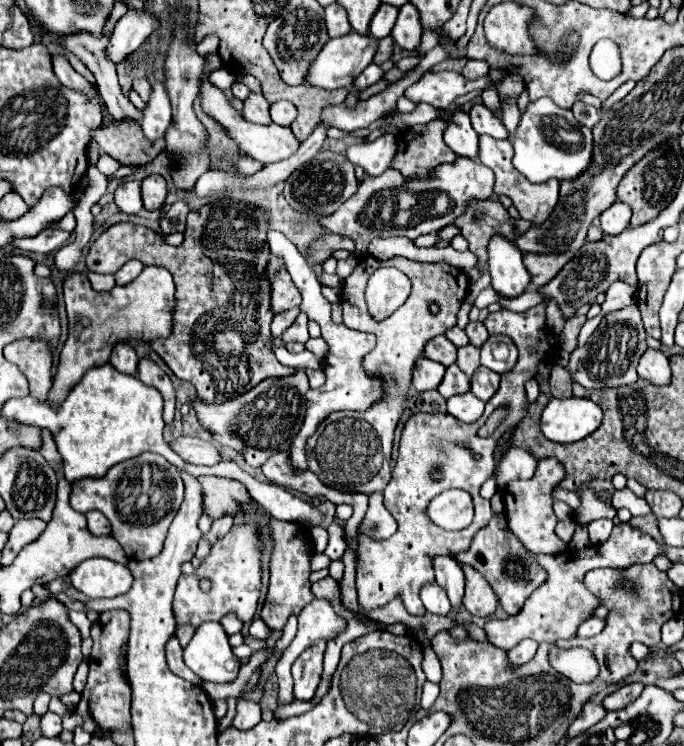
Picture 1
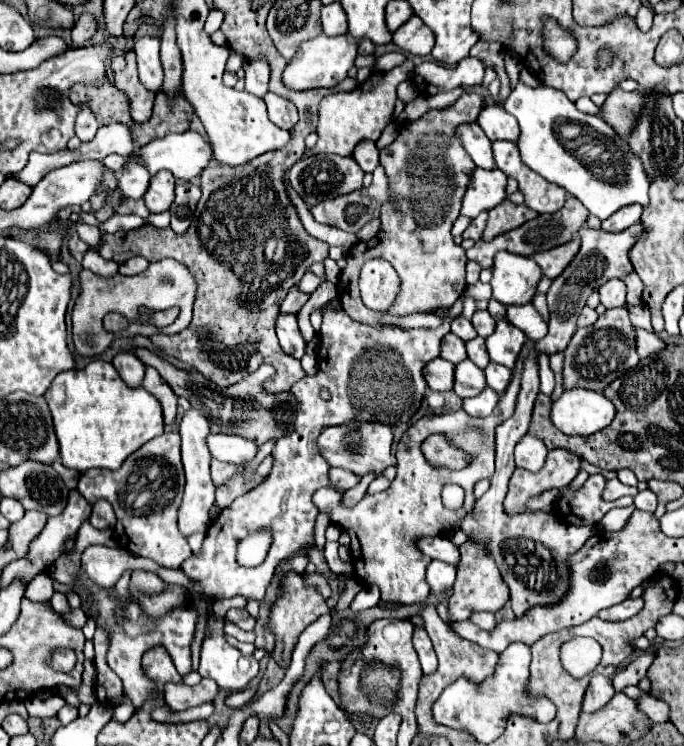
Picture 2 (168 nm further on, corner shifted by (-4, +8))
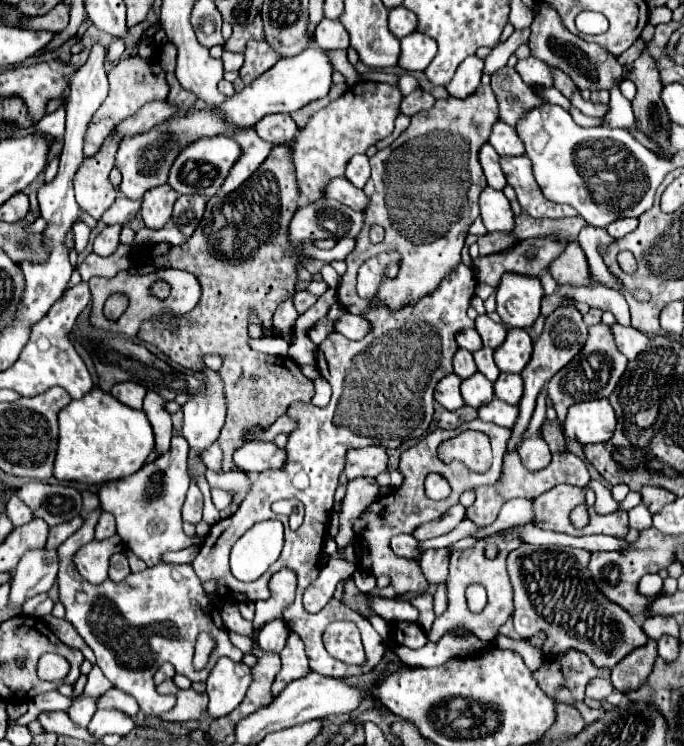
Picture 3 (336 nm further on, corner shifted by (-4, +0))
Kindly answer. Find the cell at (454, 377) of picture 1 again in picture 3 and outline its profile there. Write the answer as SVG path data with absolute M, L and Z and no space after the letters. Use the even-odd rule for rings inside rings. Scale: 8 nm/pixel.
M476 372L470 378L462 380L460 392L462 392L464 402L468 406L472 406L472 408L480 408L482 404L486 404L486 402L490 402L494 398L492 382L486 376L482 376L480 372Z

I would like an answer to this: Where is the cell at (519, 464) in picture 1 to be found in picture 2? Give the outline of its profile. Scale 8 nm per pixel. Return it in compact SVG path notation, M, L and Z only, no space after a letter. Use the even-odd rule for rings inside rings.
M526 434L518 444L516 444L516 464L522 468L538 472L546 460L548 448L544 446L544 442L532 434Z

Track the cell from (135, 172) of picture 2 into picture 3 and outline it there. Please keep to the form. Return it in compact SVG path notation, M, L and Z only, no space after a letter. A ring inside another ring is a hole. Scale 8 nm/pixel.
M308 46L298 56L280 58L270 68L270 72L264 72L258 80L254 80L242 92L236 92L234 96L230 96L222 104L222 108L204 110L204 112L192 110L182 118L164 120L162 124L154 126L152 130L148 130L144 134L124 138L116 152L116 168L122 172L120 194L124 194L130 200L142 200L150 188L166 184L168 170L170 170L176 154L182 150L182 146L186 146L186 140L192 142L196 138L216 136L228 128L254 126L260 118L264 118L268 114L294 112L294 110L300 110L302 106L306 106L308 102L324 98L332 86L332 72L334 72L334 68L332 68L328 52Z

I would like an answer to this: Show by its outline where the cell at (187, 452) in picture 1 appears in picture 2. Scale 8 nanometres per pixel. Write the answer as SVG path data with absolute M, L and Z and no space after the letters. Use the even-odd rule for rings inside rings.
M212 434L208 440L208 448L214 458L222 462L232 462L238 466L254 460L258 452L258 446L252 440L246 440L234 434Z

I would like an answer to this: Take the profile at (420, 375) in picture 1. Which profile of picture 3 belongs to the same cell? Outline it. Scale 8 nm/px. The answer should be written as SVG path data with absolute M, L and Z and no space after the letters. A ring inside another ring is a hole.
M454 372L444 376L434 390L434 398L448 410L456 410L464 406L464 400L460 396L460 376L456 376Z

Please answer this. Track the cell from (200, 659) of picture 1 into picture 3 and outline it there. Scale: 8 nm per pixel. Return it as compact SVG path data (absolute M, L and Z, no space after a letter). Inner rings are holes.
M220 658L208 680L206 680L206 692L208 692L208 714L212 718L222 718L230 714L242 700L252 680L252 668L244 662L234 662L230 658Z

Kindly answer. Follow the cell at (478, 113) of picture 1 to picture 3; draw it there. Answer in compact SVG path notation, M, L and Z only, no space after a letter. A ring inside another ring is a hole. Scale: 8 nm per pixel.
M498 120L492 126L492 132L490 132L490 140L488 142L492 144L492 148L500 156L522 156L524 154L524 144L518 138L516 130L512 126L508 126L506 122L502 122L502 120Z

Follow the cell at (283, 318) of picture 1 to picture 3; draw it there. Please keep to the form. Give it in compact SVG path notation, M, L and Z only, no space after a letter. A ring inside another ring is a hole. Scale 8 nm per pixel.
M306 290L296 292L292 300L294 300L294 308L296 308L298 314L304 314L304 312L306 312L314 302L316 302L316 298L314 298L310 292L306 292Z

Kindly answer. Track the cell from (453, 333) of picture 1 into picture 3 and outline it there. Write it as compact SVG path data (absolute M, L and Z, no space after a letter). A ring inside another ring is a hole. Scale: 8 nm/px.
M474 328L458 332L456 342L458 342L460 348L466 348L468 352L476 352L478 348L482 348L482 340L480 340L480 336L478 336L478 332Z

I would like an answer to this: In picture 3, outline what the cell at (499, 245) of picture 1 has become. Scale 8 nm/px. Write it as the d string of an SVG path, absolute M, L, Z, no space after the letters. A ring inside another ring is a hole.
M506 274L496 288L496 312L506 326L530 328L540 314L542 296L540 278Z

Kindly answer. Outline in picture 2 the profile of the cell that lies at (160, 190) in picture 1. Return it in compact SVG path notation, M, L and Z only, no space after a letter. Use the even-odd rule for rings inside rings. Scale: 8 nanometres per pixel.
M158 172L156 176L152 176L144 200L146 208L152 214L166 212L174 202L174 176L170 176L170 172Z

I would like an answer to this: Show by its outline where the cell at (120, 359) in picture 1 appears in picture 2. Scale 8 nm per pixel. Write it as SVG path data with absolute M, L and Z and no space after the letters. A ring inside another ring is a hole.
M120 352L114 356L112 364L128 388L138 388L142 384L144 366L132 352Z

